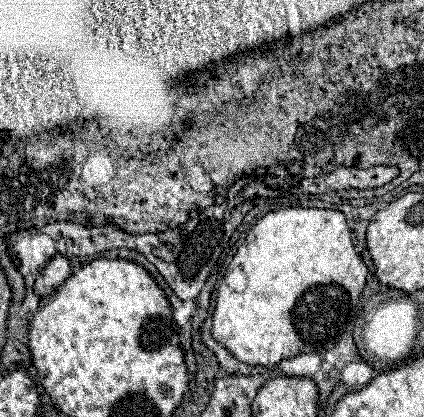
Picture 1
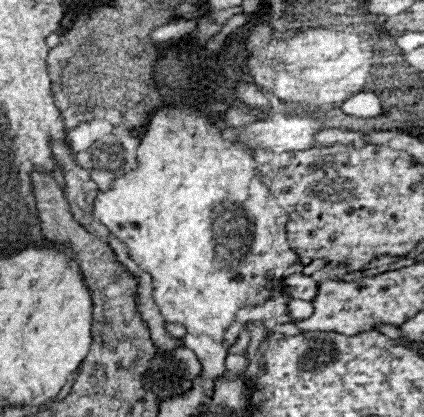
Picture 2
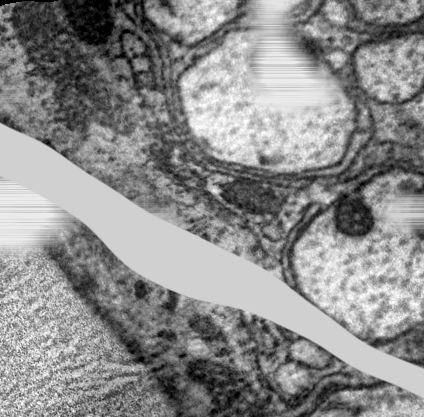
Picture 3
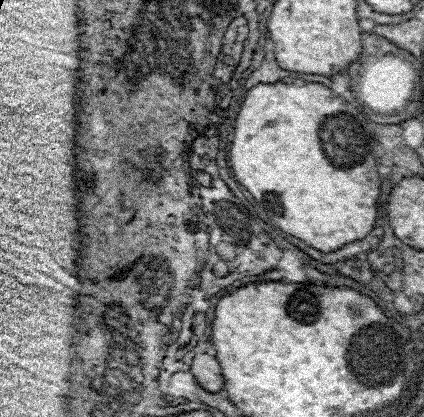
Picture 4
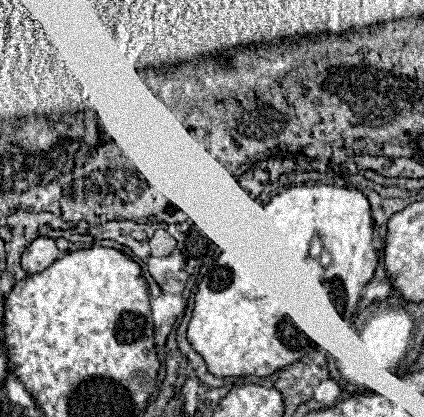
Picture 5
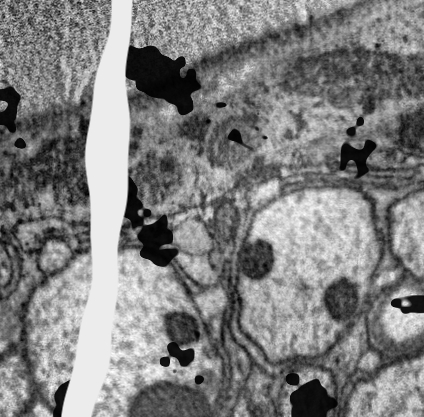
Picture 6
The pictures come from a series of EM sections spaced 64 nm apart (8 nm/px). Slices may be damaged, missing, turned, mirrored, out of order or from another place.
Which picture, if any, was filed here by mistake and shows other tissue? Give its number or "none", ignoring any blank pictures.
2

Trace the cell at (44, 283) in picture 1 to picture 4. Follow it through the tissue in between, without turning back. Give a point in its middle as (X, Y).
(205, 368)

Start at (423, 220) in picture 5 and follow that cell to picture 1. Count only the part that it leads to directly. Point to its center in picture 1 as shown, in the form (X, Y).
(407, 257)

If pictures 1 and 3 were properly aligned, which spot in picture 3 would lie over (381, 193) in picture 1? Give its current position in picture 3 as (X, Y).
(155, 42)

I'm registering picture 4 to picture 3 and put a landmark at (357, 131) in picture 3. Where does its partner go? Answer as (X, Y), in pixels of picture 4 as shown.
(361, 242)

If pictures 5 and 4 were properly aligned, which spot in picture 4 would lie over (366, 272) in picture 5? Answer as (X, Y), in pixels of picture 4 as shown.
(320, 92)

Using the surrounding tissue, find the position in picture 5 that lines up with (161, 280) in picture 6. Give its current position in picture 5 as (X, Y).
(128, 278)

